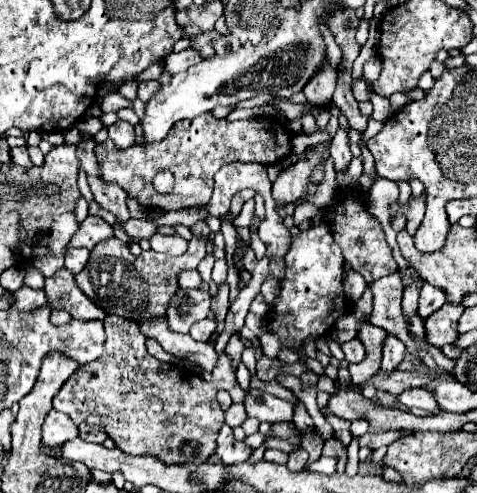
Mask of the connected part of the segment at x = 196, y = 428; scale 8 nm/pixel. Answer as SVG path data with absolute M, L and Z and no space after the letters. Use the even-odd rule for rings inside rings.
M107 315L103 319L103 325L107 337L103 354L89 364L80 365L79 371L75 373L77 379L73 381L71 377L53 397L53 409L77 417L75 423L101 427L113 439L117 449L129 455L155 455L165 463L183 463L185 459L181 457L181 449L183 445L193 443L199 447L195 463L205 463L207 457L215 451L215 439L223 425L223 411L215 399L217 391L221 389L236 395L236 403L243 402L252 389L260 389L281 399L293 401L295 426L302 434L312 431L313 419L304 404L291 390L276 381L263 383L255 374L249 389L243 392L237 382L236 370L231 367L231 361L225 353L219 355L219 363L211 371L211 381L205 381L203 377L193 375L191 369L187 371L187 367L171 367L169 363L161 363L151 357L145 349L147 337L135 327L133 321L127 321L119 315ZM81 383L83 391L87 393L83 399L79 399Z

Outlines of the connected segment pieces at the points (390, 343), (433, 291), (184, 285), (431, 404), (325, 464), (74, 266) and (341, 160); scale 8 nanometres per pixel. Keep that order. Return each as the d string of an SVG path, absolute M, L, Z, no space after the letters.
M387 335L385 339L385 347L383 347L383 361L381 361L381 371L393 371L399 367L399 363L405 359L407 351L405 351L405 345L393 337L393 335Z
M425 283L421 287L421 295L419 295L419 315L423 319L427 319L431 313L435 313L441 305L445 303L445 291Z
M197 269L193 271L181 271L179 277L177 277L177 283L181 289L193 289L193 287L199 287L201 285L201 275Z
M409 389L409 391L403 391L397 399L407 409L421 407L421 409L429 409L433 413L439 413L439 407L435 407L435 399L431 399L431 393L427 389Z
M319 457L315 463L309 463L305 469L321 471L321 473L335 473L335 465L337 465L335 459L331 459L331 457Z
M71 247L71 249L67 251L67 255L65 255L65 267L67 267L73 275L77 275L77 273L85 267L87 259L89 259L89 249Z
M339 127L339 131L337 131L335 137L333 137L331 157L333 157L333 161L335 161L337 173L341 173L341 171L351 163L351 159L353 159L351 149L349 149L349 135L347 135L347 131L343 131L341 127Z

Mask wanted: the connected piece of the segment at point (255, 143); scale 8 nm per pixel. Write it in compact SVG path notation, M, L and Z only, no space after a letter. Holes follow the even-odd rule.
M207 113L207 115L199 115L191 121L187 119L183 123L175 123L175 131L171 131L171 135L167 135L167 139L163 139L163 143L153 143L151 147L143 147L143 143L137 143L129 149L119 151L111 141L107 141L103 145L97 145L95 153L99 159L103 181L121 185L143 207L177 211L177 209L185 209L185 207L205 207L213 193L213 177L223 165L233 163L233 161L275 165L281 159L285 159L287 155L291 155L291 151L293 151L291 141L293 141L293 135L289 135L287 125L281 125L281 121L275 117L253 117L247 121L227 121L227 119L215 119L211 113ZM159 171L171 171L175 177L175 185L169 195L163 195L163 193L155 191L155 187L153 187L153 177Z

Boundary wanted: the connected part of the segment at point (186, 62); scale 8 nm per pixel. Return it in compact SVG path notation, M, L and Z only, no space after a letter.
M185 49L181 53L171 53L165 61L165 71L175 75L179 71L187 71L187 67L191 67L199 61L203 61L203 55L199 55L199 51L195 51L195 49Z

